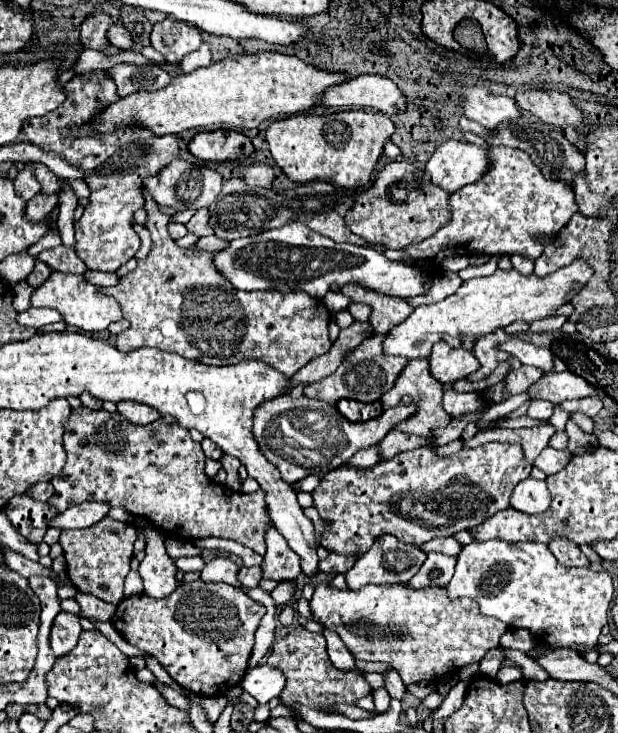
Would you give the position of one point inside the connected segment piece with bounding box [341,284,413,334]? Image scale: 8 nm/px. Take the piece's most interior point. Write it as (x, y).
(388, 311)

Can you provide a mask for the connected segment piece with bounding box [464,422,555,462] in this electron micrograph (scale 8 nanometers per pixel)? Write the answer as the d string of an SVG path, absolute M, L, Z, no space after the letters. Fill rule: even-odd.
M543 422L543 424L537 424L533 428L517 428L517 430L495 428L495 430L489 430L489 432L479 432L471 440L464 440L464 447L475 448L475 446L487 444L491 440L521 444L525 458L529 462L533 462L537 458L537 454L549 446L549 440L551 440L553 434L555 434L555 426L551 422Z

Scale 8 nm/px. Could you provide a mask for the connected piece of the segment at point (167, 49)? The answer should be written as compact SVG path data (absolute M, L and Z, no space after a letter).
M165 18L153 26L151 46L165 56L167 62L181 62L181 58L201 46L201 34L195 26Z

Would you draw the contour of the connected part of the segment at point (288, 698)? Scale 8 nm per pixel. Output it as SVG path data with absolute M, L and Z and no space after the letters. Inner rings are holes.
M293 628L285 638L277 640L269 652L267 664L281 668L287 676L287 684L281 694L281 704L293 710L293 704L305 704L311 708L321 706L333 706L339 702L355 704L359 698L367 696L371 692L371 686L363 676L357 676L353 672L341 672L333 668L333 664L327 658L325 650L325 638L321 634L313 634L305 628Z

